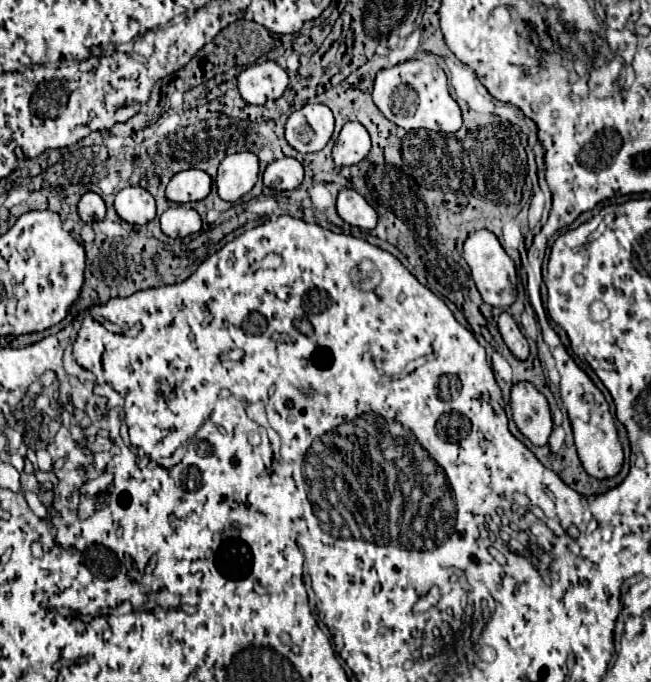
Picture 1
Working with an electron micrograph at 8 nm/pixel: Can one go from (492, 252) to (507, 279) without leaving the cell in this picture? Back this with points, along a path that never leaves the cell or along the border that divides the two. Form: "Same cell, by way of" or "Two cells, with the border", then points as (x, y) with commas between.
Same cell, by way of (497, 267)

